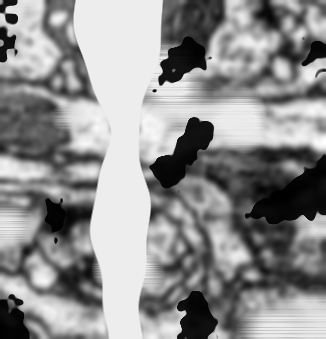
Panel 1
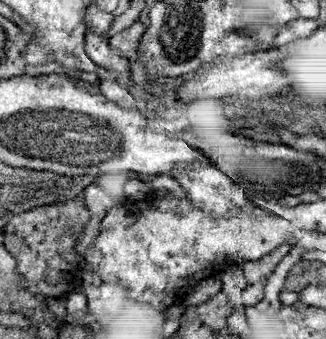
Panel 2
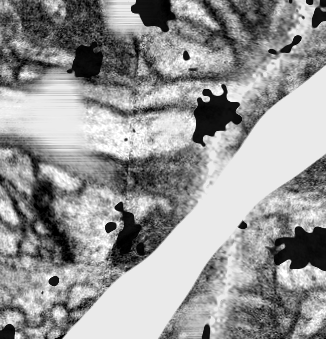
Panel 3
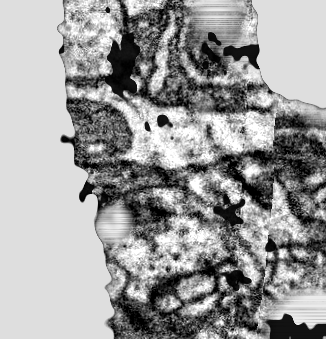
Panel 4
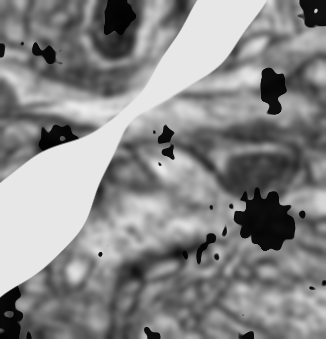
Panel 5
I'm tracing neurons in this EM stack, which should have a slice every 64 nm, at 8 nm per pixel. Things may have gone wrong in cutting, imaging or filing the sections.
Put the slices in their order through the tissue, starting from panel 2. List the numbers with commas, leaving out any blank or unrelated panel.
2, 5, 4, 1, 3

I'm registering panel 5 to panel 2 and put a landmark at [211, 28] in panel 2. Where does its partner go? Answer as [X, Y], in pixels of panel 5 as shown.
[144, 25]

